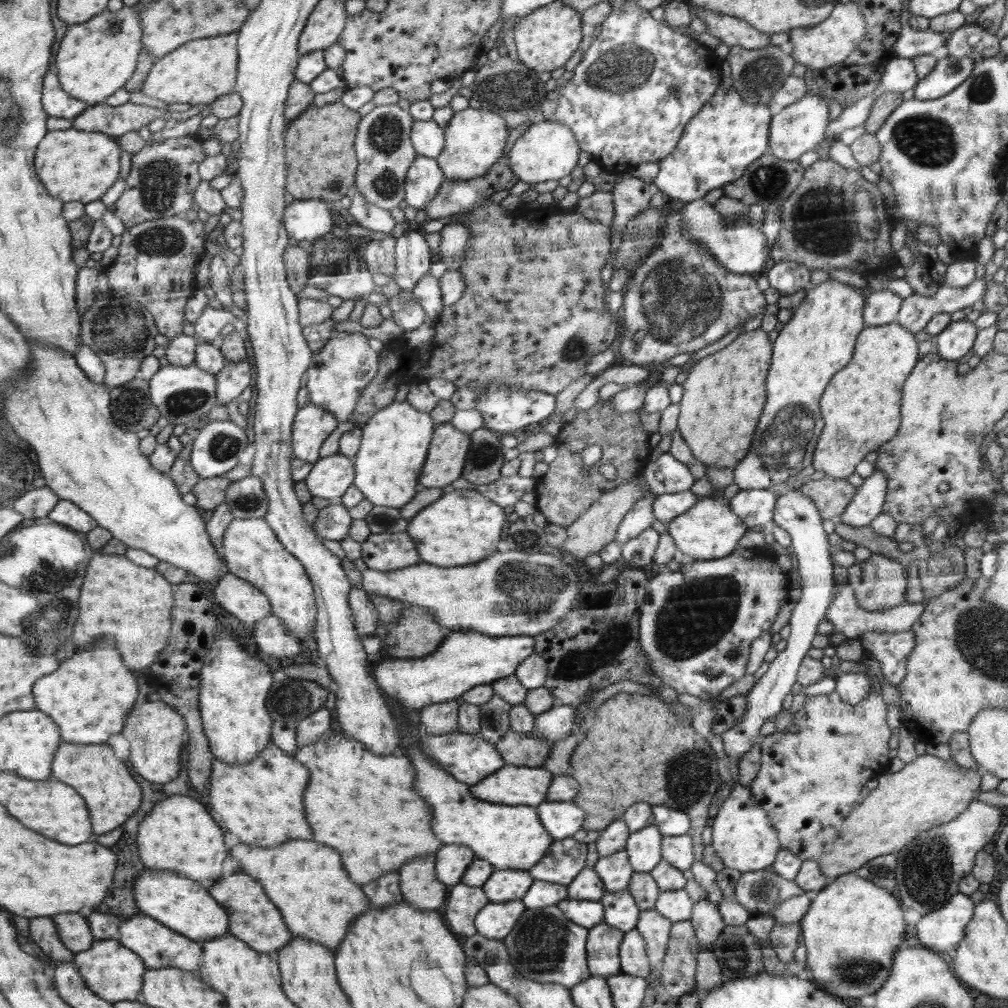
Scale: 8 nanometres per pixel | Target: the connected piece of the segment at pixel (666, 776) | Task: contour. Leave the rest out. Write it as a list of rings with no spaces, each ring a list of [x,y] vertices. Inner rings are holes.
[[[618,693],[604,701],[594,713],[592,718],[596,724],[590,728],[586,740],[574,750],[572,754],[572,778],[580,782],[580,792],[574,798],[574,804],[580,804],[580,808],[588,808],[588,816],[584,820],[583,828],[602,831],[615,823],[626,812],[628,806],[634,802],[648,802],[654,806],[668,806],[670,809],[684,812],[690,820],[688,836],[691,837],[694,852],[694,860],[700,861],[702,850],[702,830],[706,828],[708,820],[708,806],[718,790],[718,758],[712,750],[712,746],[694,732],[690,726],[692,719],[678,720],[678,716],[668,708],[666,702],[662,702],[659,696],[654,694],[644,695],[638,693]]]

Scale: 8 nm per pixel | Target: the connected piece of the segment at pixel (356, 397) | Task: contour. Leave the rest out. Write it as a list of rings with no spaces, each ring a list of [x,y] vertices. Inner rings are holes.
[[[333,332],[325,346],[315,355],[311,371],[308,372],[306,389],[311,404],[332,412],[339,422],[348,421],[354,414],[362,398],[364,388],[368,387],[376,376],[378,369],[378,356],[372,354],[363,334],[348,334]]]

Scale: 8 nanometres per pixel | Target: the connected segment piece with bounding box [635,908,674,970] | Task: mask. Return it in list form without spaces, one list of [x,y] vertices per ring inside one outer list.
[[[655,908],[643,911],[640,915],[638,926],[635,929],[642,935],[652,970],[663,968],[672,926],[674,922],[668,920]]]

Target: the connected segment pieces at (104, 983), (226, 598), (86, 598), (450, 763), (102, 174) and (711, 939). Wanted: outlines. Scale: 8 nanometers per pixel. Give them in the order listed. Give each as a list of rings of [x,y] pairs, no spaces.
[[[110,939],[96,941],[92,949],[80,952],[75,956],[80,972],[88,986],[104,999],[119,1003],[120,1001],[138,1001],[142,994],[149,968],[143,956],[127,948],[121,941]]]
[[[230,573],[215,586],[219,607],[244,622],[259,622],[274,614],[271,599],[243,577]]]
[[[97,551],[88,568],[88,580],[82,596],[82,618],[76,626],[76,644],[84,648],[96,642],[104,634],[116,636],[122,644],[124,660],[131,669],[144,671],[152,666],[168,648],[173,628],[174,610],[173,582],[156,568],[140,566],[124,555],[113,555]]]
[[[456,732],[449,735],[427,735],[422,740],[422,751],[430,757],[439,760],[448,772],[461,783],[474,785],[482,782],[487,776],[499,771],[508,764],[503,759],[502,753],[490,742],[486,742],[480,732]]]
[[[78,128],[52,132],[48,134],[48,140],[40,144],[38,172],[52,196],[60,196],[66,202],[94,202],[120,180],[122,149],[117,138],[104,132],[86,132]]]
[[[708,899],[694,904],[690,920],[695,925],[700,949],[711,951],[716,938],[726,925],[718,910],[718,905],[708,901]]]

